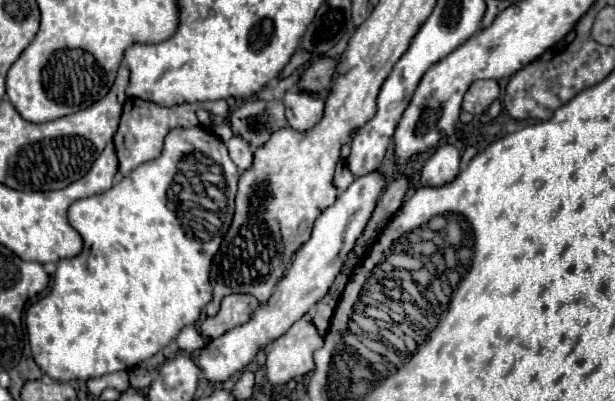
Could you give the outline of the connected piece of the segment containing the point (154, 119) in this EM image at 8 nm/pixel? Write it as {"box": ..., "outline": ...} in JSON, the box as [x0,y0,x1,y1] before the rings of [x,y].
{"box":[115,98,229,176],"outline":[[[127,98],[119,130],[115,134],[115,148],[119,156],[119,172],[123,176],[129,176],[139,164],[155,160],[161,150],[163,150],[163,140],[173,128],[195,128],[197,126],[197,110],[203,108],[213,116],[227,118],[229,116],[229,104],[225,100],[217,102],[195,102],[195,104],[181,104],[181,106],[171,106],[163,108],[153,102],[141,100],[141,98]]]}

